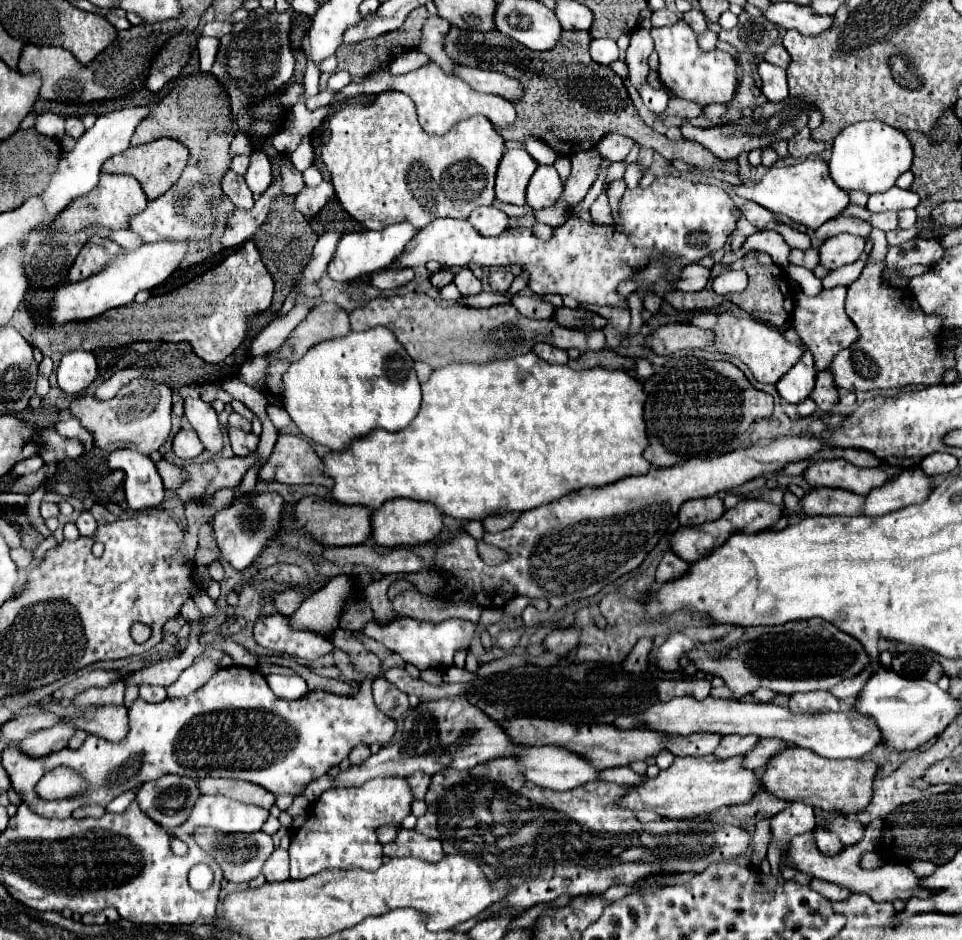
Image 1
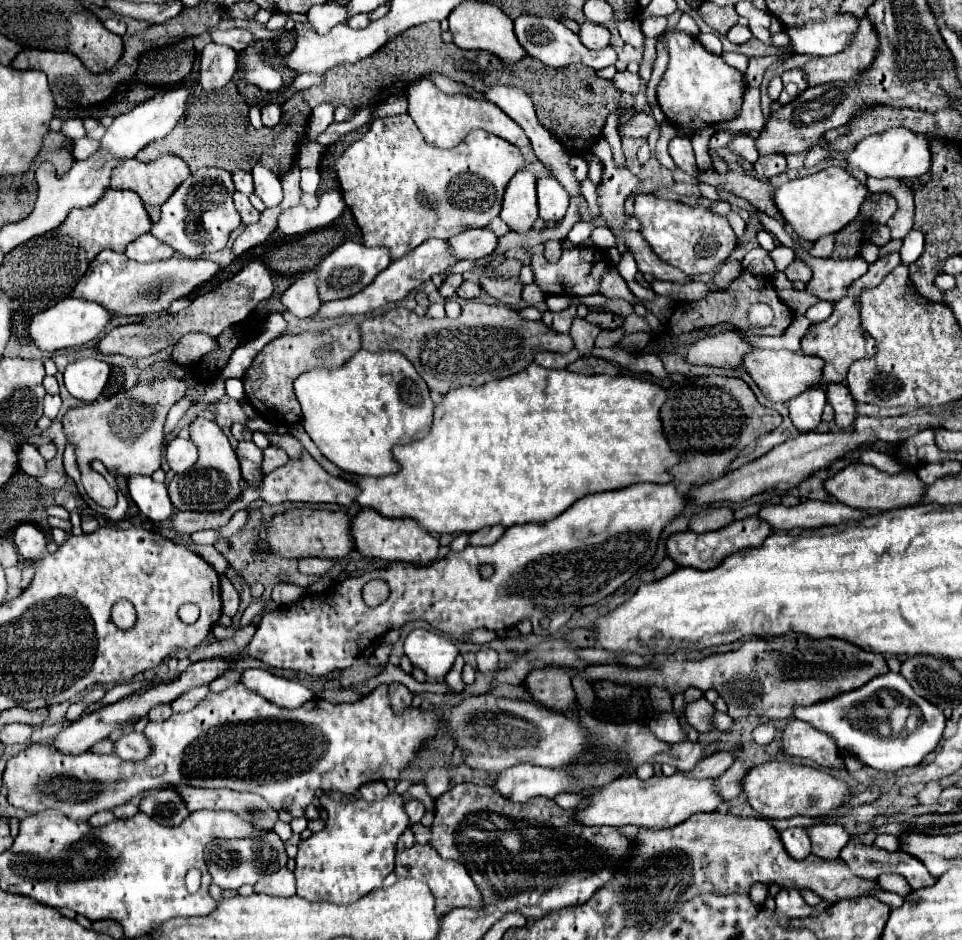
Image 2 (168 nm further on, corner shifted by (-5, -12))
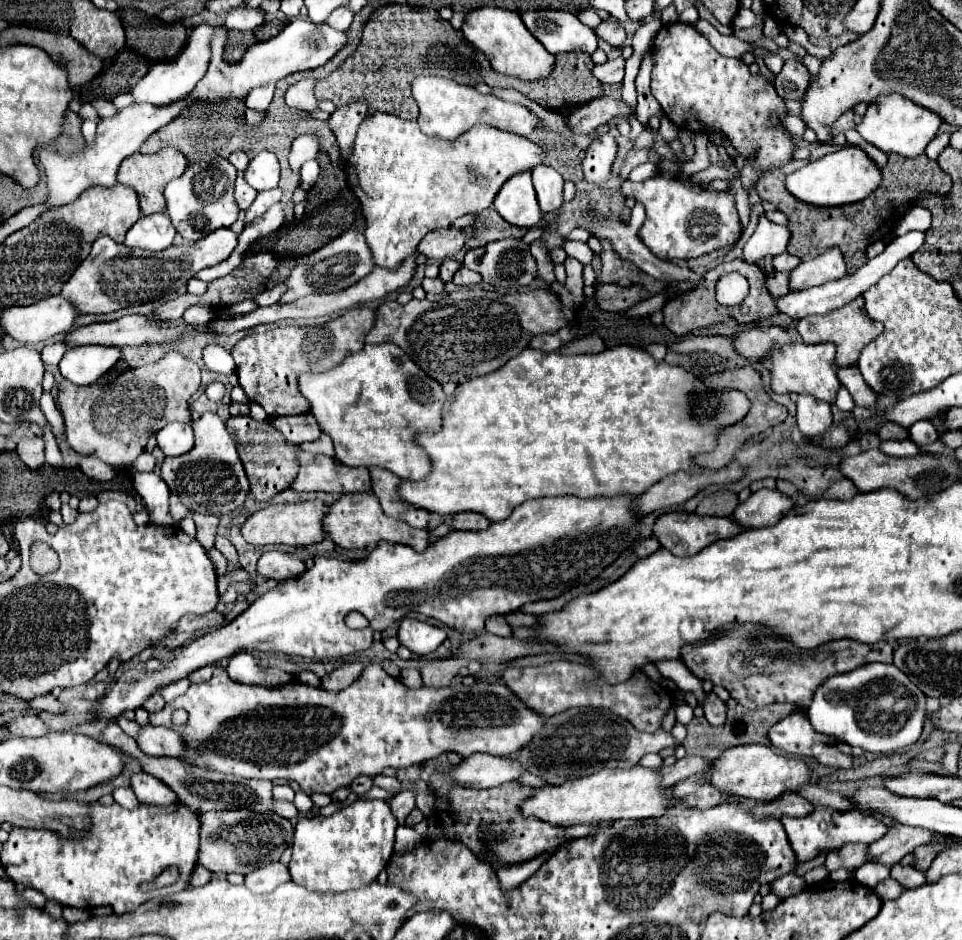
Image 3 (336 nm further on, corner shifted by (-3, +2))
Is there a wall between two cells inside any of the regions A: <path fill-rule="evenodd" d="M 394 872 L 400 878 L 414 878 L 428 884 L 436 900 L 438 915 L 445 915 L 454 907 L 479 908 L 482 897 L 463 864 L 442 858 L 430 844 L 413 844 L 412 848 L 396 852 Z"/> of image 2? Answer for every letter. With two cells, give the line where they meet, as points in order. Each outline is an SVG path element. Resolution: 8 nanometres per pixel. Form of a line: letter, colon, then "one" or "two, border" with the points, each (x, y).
A: one

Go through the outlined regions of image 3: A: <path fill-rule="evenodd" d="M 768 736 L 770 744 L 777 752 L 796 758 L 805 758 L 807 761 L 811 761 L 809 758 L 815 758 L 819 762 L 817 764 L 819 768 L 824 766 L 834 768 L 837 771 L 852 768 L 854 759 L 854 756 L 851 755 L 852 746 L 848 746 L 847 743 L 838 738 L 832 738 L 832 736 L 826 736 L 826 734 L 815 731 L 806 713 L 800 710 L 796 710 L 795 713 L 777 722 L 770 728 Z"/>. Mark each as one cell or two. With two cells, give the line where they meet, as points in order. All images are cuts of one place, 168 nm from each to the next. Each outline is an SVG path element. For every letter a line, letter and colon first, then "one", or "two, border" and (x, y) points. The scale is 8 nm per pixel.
A: one

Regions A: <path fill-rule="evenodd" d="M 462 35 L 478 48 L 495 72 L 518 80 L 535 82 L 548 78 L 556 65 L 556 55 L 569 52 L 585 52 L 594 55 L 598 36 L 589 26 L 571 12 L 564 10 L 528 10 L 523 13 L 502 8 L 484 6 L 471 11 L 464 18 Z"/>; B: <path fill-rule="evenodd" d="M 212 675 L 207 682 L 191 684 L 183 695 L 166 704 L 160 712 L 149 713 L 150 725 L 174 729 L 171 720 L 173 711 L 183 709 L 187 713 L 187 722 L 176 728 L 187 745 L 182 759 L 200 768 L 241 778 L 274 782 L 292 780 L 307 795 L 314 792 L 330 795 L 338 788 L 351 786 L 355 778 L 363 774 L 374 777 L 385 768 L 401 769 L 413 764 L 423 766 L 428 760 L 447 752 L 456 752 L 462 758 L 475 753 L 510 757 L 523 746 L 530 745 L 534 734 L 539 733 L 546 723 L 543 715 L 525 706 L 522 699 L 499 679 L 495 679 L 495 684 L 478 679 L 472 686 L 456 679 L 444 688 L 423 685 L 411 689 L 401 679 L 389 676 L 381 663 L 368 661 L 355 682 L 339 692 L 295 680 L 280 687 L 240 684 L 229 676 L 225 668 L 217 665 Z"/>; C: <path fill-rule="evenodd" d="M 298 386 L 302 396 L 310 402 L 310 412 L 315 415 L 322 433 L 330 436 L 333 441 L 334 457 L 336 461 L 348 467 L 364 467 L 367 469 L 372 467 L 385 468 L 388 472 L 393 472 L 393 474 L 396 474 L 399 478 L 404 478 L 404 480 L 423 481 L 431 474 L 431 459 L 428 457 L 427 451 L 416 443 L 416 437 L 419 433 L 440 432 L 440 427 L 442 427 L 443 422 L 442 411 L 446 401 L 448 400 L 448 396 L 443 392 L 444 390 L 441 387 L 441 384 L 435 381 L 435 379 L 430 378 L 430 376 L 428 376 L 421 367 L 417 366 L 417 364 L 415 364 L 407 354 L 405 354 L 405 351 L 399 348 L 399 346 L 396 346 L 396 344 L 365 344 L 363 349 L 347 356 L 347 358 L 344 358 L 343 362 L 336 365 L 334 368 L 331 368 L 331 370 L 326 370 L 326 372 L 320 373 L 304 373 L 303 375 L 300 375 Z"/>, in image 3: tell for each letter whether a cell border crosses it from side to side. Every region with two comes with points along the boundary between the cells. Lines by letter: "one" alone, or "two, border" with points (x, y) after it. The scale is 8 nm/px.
A: two, border (520, 13), (520, 20), (526, 29), (549, 52), (555, 55)
B: one
C: one

